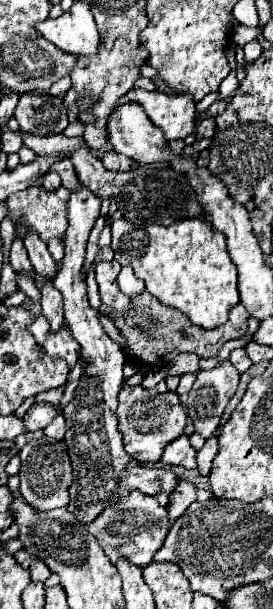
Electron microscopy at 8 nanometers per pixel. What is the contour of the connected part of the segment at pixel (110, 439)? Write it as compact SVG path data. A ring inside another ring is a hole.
M79 183L77 189L71 191L71 197L67 201L69 227L63 239L65 259L63 259L63 243L59 243L57 239L47 243L53 259L61 265L57 277L53 279L53 285L61 291L65 301L65 323L69 325L75 341L81 345L81 357L85 357L85 373L81 375L81 385L77 385L77 397L73 397L73 401L63 409L67 421L65 445L69 449L73 477L75 477L73 485L69 487L69 493L73 497L67 509L77 519L81 517L95 519L107 505L125 499L131 489L139 489L147 495L157 495L159 491L171 493L177 485L175 473L171 469L139 465L137 461L133 461L133 457L129 457L123 451L123 441L121 441L115 411L117 411L117 395L123 383L123 363L127 361L127 357L123 355L123 349L117 343L113 343L103 331L97 319L97 311L93 311L87 303L85 281L79 279L85 261L85 243L89 239L95 219L99 217L99 207L101 207L101 199Z

